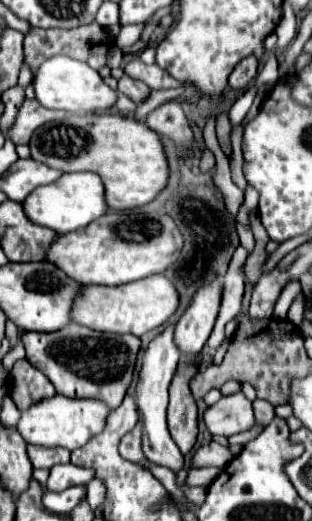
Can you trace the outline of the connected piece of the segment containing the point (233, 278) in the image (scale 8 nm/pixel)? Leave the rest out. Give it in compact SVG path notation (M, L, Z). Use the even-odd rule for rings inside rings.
M239 245L239 249L235 251L233 255L233 261L229 263L229 271L227 275L223 277L223 301L221 301L221 309L219 309L219 317L217 317L217 323L215 323L215 329L209 337L209 345L211 347L219 347L219 343L225 339L225 323L231 321L235 317L235 313L241 309L241 297L243 297L243 275L241 275L241 269L245 265L249 257L249 251Z

